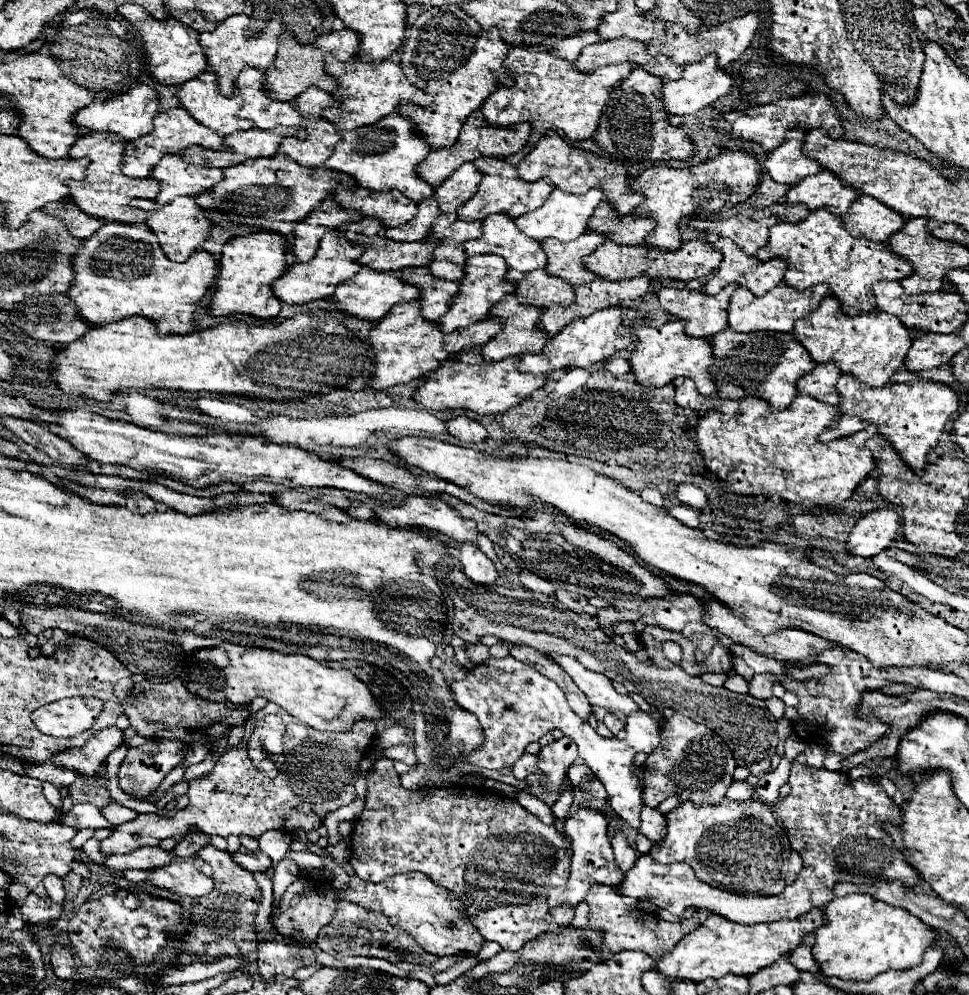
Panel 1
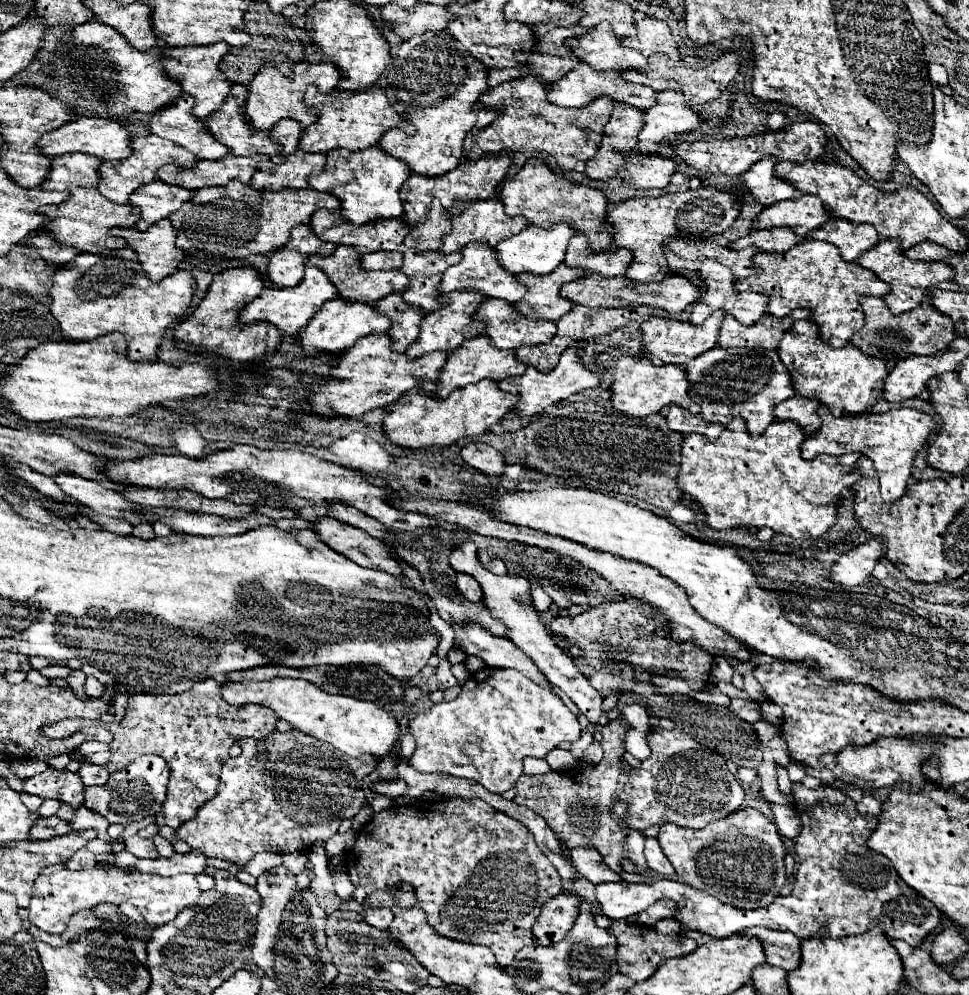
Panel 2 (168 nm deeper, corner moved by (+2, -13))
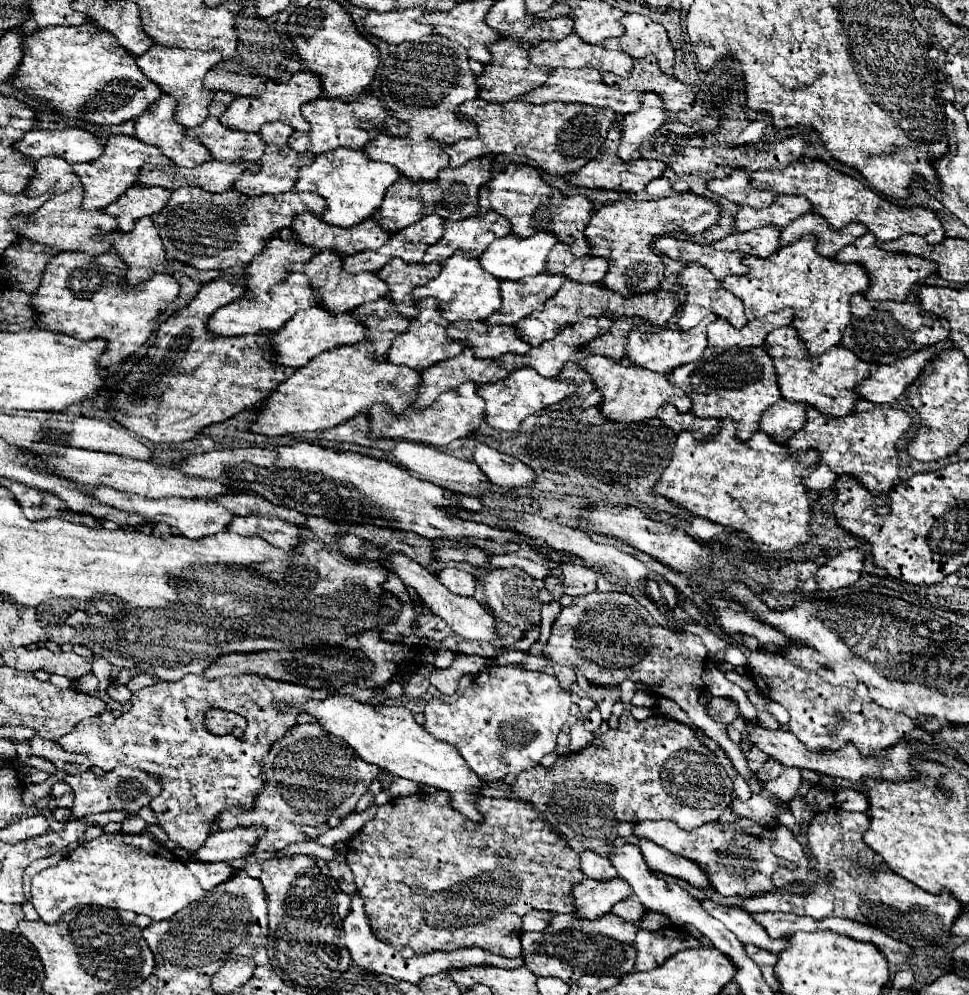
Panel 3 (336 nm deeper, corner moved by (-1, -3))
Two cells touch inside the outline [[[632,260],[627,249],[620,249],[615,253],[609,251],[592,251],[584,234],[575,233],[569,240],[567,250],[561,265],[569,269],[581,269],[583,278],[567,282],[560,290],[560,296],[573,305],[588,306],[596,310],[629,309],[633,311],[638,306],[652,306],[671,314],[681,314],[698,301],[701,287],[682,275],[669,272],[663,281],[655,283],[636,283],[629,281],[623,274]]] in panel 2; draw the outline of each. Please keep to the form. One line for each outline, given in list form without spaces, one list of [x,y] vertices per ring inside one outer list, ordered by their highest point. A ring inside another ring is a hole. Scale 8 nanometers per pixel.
[[[575,233],[569,240],[561,265],[569,269],[581,269],[587,277],[612,278],[622,277],[631,260],[631,253],[627,249],[615,253],[592,251],[584,234]]]
[[[669,272],[663,281],[655,283],[636,283],[629,281],[629,278],[622,277],[587,277],[583,276],[573,282],[567,282],[560,290],[560,296],[565,301],[571,301],[573,305],[588,306],[596,310],[605,309],[629,309],[633,311],[638,306],[652,306],[660,308],[671,314],[681,314],[698,301],[701,296],[701,287],[682,275],[675,275]]]

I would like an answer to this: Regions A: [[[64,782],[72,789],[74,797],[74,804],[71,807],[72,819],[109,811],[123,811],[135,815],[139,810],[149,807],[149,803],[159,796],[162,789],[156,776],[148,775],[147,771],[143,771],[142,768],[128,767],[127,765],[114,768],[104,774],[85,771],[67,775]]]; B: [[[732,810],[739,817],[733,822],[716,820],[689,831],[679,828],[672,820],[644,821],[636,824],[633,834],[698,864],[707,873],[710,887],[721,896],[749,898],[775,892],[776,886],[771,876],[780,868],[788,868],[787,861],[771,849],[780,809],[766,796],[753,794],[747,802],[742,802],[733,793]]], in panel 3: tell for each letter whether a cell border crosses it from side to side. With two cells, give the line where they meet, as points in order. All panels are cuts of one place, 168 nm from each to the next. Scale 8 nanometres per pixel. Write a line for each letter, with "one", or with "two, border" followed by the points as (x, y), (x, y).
A: one
B: two, border (739, 817), (747, 817), (775, 826)

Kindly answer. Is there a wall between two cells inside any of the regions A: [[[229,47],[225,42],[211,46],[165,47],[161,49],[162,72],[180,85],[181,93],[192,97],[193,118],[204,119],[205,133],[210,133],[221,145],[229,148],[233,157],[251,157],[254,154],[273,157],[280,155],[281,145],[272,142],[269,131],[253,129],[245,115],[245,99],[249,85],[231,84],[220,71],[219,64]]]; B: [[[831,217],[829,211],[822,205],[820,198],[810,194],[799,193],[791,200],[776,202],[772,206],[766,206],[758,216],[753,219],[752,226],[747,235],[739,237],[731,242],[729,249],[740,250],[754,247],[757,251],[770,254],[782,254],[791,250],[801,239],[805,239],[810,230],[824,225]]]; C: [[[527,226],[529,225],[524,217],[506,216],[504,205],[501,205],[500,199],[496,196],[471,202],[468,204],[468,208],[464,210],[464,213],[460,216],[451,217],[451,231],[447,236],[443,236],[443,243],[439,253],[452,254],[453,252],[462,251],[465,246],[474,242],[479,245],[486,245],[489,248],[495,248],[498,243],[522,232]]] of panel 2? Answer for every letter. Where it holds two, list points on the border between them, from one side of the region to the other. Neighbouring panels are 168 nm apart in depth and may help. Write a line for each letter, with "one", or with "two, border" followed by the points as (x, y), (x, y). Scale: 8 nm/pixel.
A: two, border (232, 85), (221, 106), (204, 119)
B: two, border (754, 229), (786, 226), (800, 239)
C: one

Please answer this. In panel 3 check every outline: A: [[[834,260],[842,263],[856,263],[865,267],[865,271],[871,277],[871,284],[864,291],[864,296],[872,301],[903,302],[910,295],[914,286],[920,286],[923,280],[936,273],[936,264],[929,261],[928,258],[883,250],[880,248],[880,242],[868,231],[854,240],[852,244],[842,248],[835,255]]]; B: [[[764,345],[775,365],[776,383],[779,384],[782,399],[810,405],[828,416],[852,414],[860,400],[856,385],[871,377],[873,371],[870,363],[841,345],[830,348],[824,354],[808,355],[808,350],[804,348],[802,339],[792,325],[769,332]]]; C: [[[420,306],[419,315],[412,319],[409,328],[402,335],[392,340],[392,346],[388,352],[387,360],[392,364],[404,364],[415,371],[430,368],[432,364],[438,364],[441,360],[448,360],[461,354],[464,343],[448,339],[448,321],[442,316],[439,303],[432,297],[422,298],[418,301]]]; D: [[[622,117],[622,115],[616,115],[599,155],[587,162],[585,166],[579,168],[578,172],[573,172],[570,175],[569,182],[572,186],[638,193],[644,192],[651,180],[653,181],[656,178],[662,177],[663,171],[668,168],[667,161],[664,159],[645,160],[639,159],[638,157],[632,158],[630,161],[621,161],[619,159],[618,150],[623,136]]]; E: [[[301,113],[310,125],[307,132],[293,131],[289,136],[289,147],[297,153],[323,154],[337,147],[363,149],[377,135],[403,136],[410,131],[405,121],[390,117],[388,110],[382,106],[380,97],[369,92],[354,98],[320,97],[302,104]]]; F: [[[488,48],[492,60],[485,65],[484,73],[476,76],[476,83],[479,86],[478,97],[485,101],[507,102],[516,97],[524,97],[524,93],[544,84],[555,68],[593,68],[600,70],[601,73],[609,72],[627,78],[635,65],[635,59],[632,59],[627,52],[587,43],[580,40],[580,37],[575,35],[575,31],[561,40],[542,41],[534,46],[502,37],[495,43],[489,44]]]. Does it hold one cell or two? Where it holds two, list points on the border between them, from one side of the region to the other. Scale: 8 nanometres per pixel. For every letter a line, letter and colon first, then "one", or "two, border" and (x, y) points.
A: one
B: one
C: one
D: one
E: one
F: two, border (532, 46), (527, 56), (530, 61), (536, 65), (543, 65), (551, 69)

